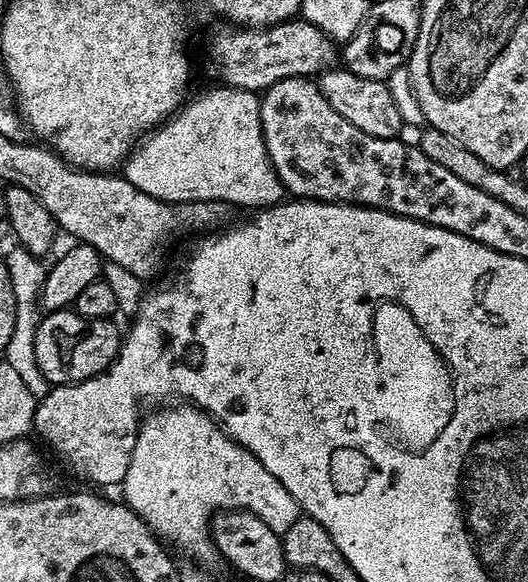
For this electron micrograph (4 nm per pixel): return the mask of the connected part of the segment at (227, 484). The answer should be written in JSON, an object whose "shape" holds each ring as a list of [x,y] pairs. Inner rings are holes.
{"shape":[[[188,402],[149,412],[152,413],[141,419],[136,433],[122,500],[153,532],[169,536],[182,551],[208,560],[214,556],[210,525],[217,512],[240,508],[262,518],[271,528],[294,526],[302,514],[294,494],[250,450],[227,436],[208,413]]]}

